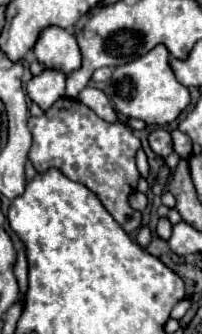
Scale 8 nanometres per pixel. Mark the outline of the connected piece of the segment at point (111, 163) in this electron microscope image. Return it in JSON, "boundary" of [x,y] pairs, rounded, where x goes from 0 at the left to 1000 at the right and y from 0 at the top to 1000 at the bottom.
{"boundary":[[[312,290],[203,350],[144,350],[144,386],[163,398],[144,476],[193,518],[282,500],[351,542],[411,548],[460,578],[480,578],[530,632],[629,698],[698,686],[698,638],[639,620],[639,584],[668,578],[688,548],[668,464],[698,446],[698,422],[629,374],[540,368],[480,350],[470,332],[450,332],[401,302]]]}

